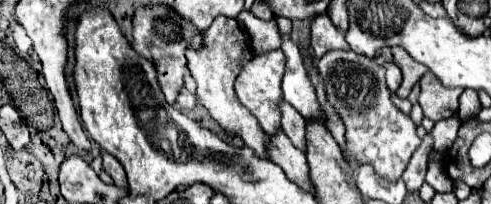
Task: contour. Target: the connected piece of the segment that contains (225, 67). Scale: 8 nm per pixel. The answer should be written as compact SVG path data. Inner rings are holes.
M226 16L214 18L212 26L204 32L204 48L198 52L188 50L186 58L188 58L188 70L198 86L198 90L196 90L198 100L204 104L204 108L210 112L210 116L224 128L226 134L242 138L244 146L254 150L254 154L258 158L268 158L266 148L270 144L270 136L266 136L266 132L262 132L258 120L254 120L250 110L242 108L242 104L238 102L236 92L234 92L236 76L242 72L244 64L248 64L254 58L238 22L234 18L226 18Z

